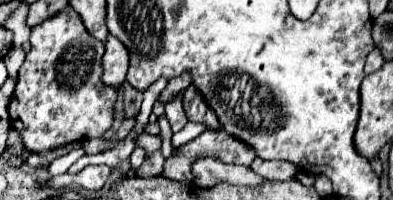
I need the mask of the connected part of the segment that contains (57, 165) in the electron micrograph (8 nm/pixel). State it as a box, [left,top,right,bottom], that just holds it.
[48,147,84,177]

